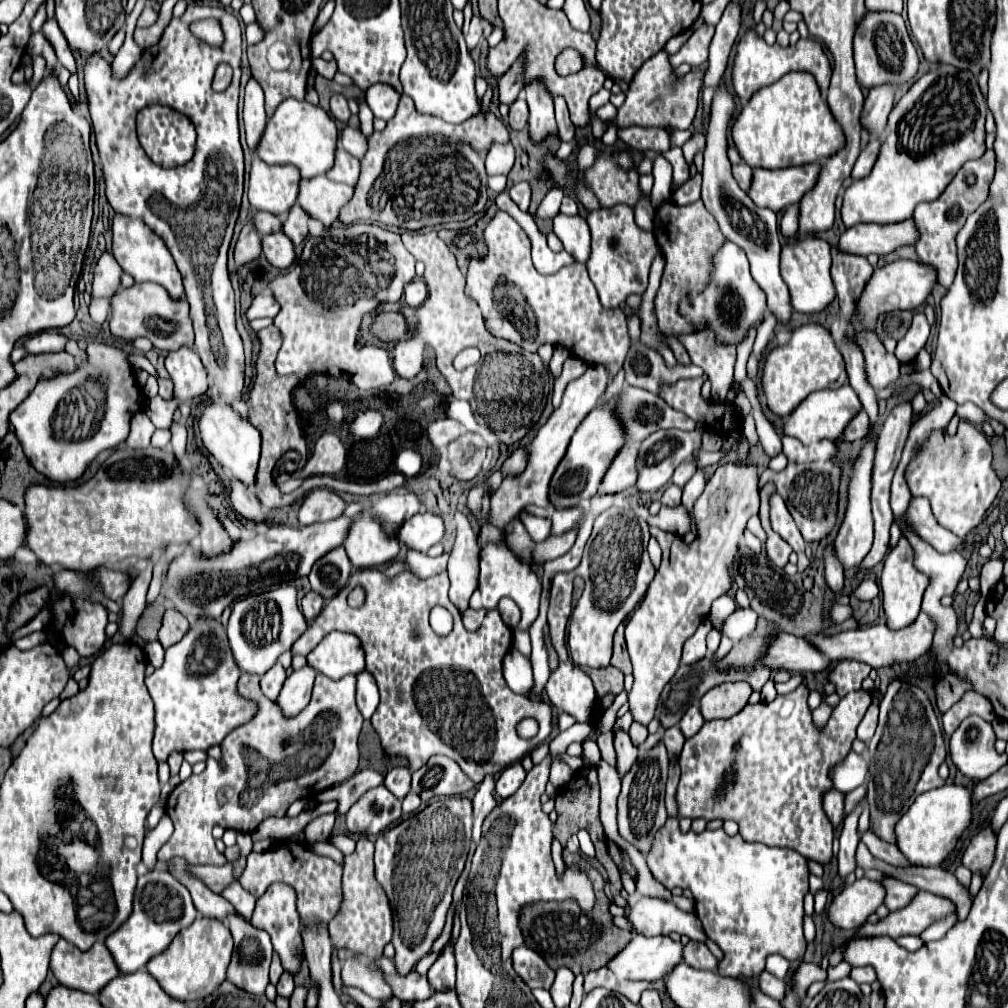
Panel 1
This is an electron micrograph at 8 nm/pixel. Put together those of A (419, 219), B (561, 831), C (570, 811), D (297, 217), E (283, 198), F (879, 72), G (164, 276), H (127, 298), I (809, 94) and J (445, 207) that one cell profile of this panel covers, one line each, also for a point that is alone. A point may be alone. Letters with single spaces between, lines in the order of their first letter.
A J
B C
D
E
F
G
H
I

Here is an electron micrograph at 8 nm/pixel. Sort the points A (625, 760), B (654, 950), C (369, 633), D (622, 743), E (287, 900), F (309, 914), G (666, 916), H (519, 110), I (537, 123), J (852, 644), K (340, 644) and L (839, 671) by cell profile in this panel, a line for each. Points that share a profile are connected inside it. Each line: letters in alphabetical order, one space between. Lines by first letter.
A D
B
C
E
F
G
H
I
J
K
L

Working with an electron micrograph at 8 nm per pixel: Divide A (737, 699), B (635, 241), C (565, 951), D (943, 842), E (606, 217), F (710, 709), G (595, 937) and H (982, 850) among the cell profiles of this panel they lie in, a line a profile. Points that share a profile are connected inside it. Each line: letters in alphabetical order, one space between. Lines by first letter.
A F
B E
C G
D
H

